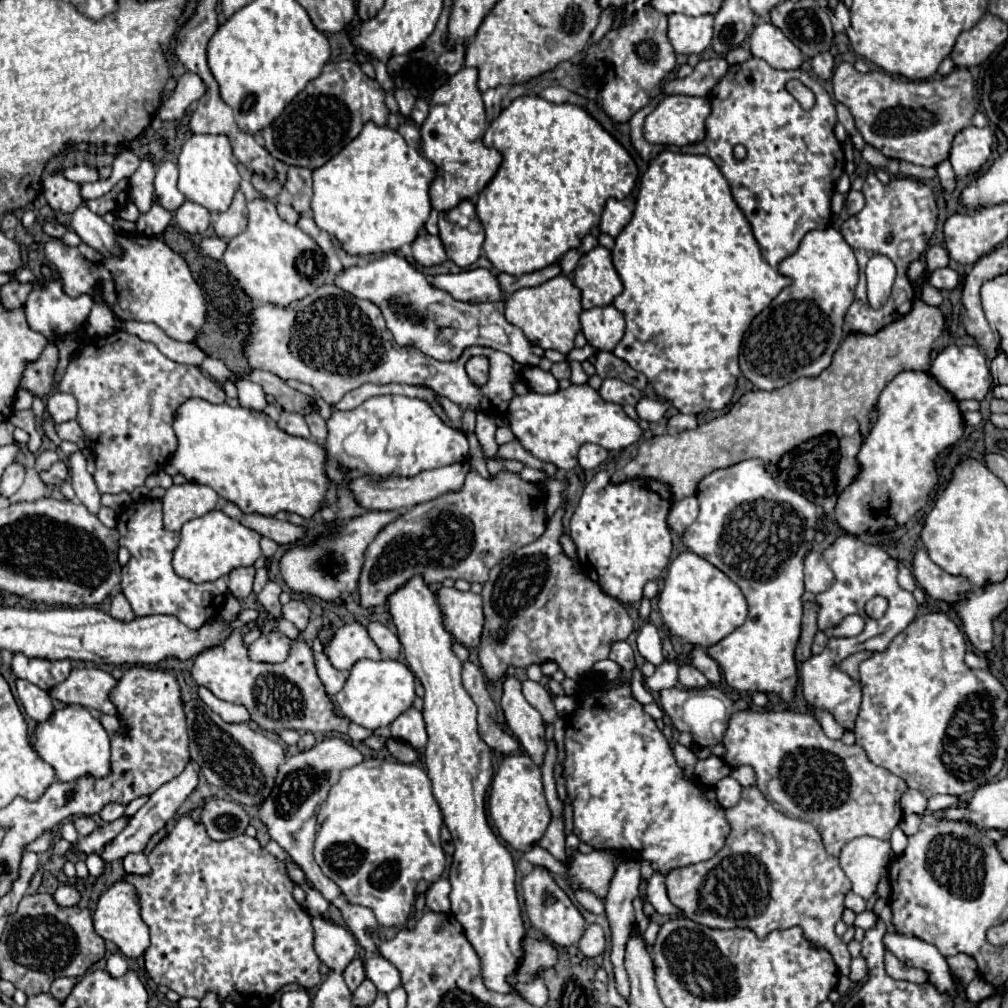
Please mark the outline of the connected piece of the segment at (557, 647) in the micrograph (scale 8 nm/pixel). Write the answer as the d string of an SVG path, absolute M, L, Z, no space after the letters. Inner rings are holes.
M559 507L549 521L545 533L537 541L517 549L501 563L497 563L491 569L489 581L483 585L481 597L485 609L485 629L479 645L479 663L491 681L499 681L507 673L509 665L529 667L531 663L541 665L545 661L559 663L561 671L569 679L581 681L589 675L589 669L595 661L601 661L609 655L613 643L625 641L633 631L633 621L623 605L617 599L605 595L597 587L597 583L573 569L573 561L563 553L559 545L559 537L563 531L561 517L563 509Z

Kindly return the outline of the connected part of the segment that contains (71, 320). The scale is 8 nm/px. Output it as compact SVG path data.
M43 265L41 267L41 273L43 273L43 287L35 287L29 297L27 297L27 303L25 303L25 315L27 315L27 323L33 331L45 335L49 341L55 341L57 335L71 335L71 333L77 333L85 327L87 323L87 317L89 317L89 311L93 307L93 299L91 295L79 295L79 297L69 297L63 289L63 283L61 279L53 279L51 275L51 267L49 265Z

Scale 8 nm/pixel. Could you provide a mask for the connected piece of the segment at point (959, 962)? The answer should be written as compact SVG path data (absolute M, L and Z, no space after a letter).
M957 953L953 957L947 957L947 963L951 967L953 977L957 979L957 983L967 985L977 977L977 963L973 957L965 955L965 953Z

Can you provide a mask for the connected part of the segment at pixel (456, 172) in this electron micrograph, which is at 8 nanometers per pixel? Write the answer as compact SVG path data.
M463 67L457 71L457 75L451 75L433 91L429 101L429 117L421 125L421 153L435 165L429 197L437 211L449 211L459 201L475 197L497 173L501 165L501 153L483 145L485 129L487 119L481 91L477 89L477 69Z

